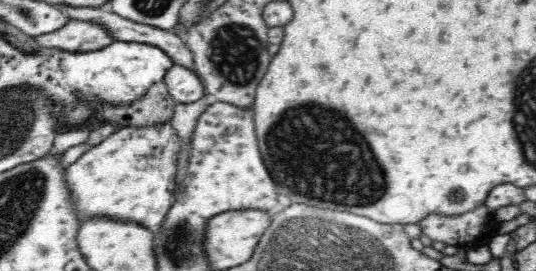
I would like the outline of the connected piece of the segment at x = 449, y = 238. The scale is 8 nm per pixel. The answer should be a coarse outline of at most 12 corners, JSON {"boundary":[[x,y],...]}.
{"boundary":[[487,205],[456,217],[432,214],[418,225],[437,242],[485,246],[497,221]]}

